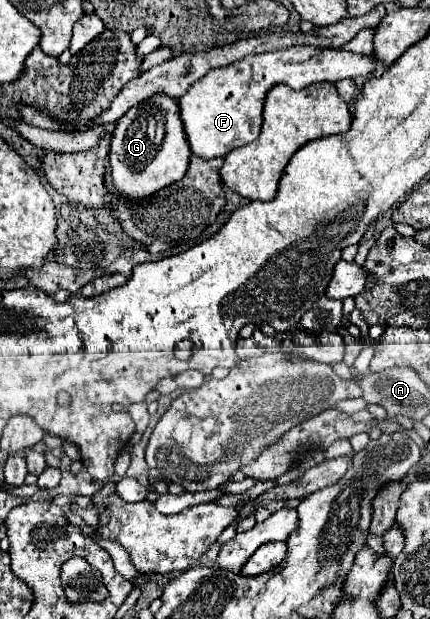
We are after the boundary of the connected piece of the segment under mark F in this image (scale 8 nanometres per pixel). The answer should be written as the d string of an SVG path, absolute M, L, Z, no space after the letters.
M305 45L249 55L227 67L213 69L203 75L203 79L197 79L197 83L193 83L193 87L189 87L189 91L179 99L181 119L185 125L187 141L191 143L191 151L201 159L213 159L255 141L263 123L263 101L273 85L283 83L299 91L321 81L337 83L347 77L363 77L375 69L377 61L373 61L373 55L365 57L341 49L319 49Z

